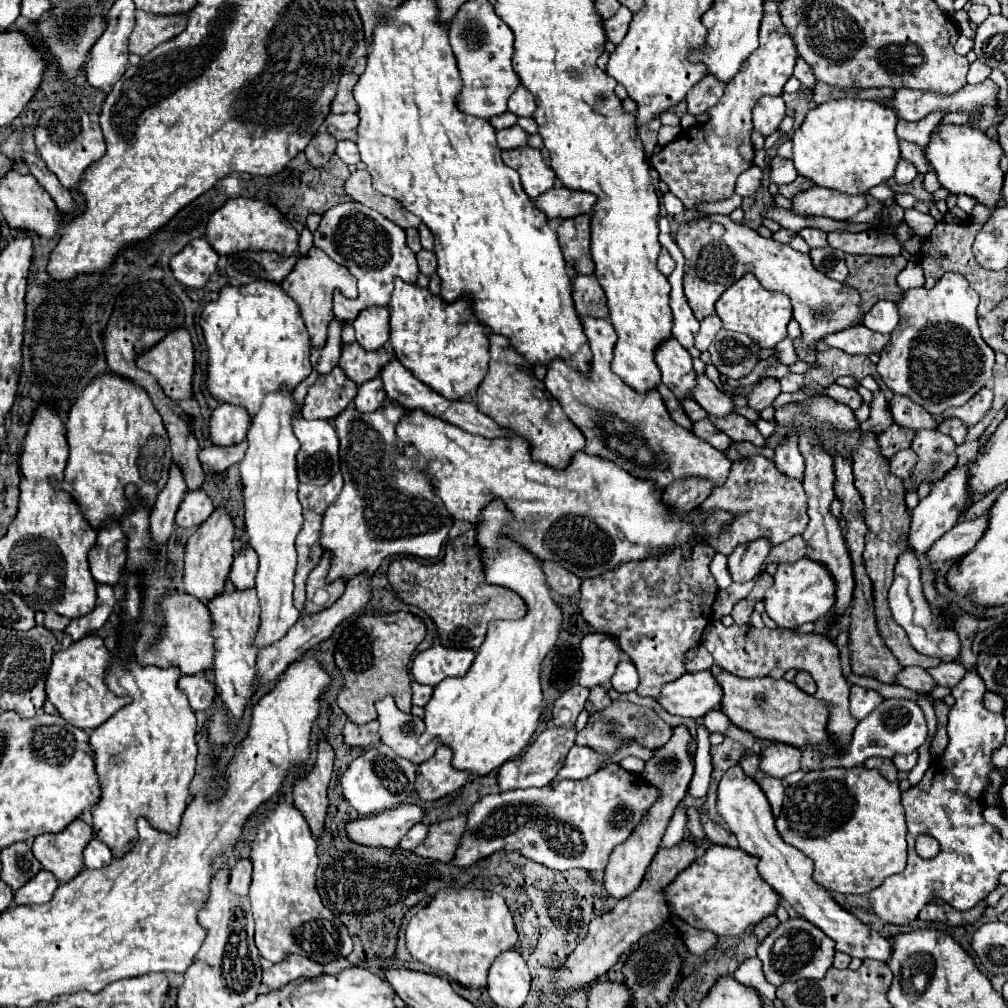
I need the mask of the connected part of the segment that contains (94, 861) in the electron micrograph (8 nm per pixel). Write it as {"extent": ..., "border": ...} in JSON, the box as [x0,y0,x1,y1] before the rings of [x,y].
{"extent":[84,840,112,868],"border":[[[90,840],[90,844],[84,850],[84,864],[86,868],[102,868],[112,862],[112,852],[106,848],[102,840]]]}

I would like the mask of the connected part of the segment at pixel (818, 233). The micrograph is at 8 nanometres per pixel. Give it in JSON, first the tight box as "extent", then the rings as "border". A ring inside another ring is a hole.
{"extent":[800,228,828,248],"border":[[[804,228],[804,230],[800,232],[800,236],[806,240],[806,244],[808,244],[810,248],[824,248],[824,246],[828,246],[828,242],[826,242],[826,232],[822,232],[822,230]]]}

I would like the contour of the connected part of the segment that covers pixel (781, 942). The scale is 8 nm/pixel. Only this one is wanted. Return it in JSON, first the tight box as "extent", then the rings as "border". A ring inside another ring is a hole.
{"extent":[758,918,834,986],"border":[[[790,918],[780,924],[772,936],[768,936],[758,946],[758,958],[764,964],[764,974],[768,982],[780,986],[784,982],[792,982],[798,978],[814,978],[820,980],[834,960],[834,940],[828,938],[820,928],[806,922],[804,918]]]}

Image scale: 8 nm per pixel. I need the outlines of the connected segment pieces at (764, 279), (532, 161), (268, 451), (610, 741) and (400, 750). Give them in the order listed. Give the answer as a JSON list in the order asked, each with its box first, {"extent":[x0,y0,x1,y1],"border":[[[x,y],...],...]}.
[{"extent":[676,214,864,346],"border":[[[710,214],[700,220],[682,224],[676,234],[676,244],[686,258],[684,294],[698,320],[716,314],[716,300],[744,272],[752,272],[766,290],[784,292],[792,298],[794,318],[798,320],[806,346],[816,346],[826,334],[860,324],[864,310],[860,308],[860,292],[836,280],[830,280],[812,266],[808,254],[796,252],[788,244],[766,240],[744,224],[736,224],[730,216]]]},{"extent":[502,146,556,200],"border":[[[530,146],[504,150],[502,160],[506,166],[518,170],[520,180],[522,180],[522,188],[532,200],[536,200],[540,194],[544,194],[546,190],[550,190],[554,186],[556,174],[542,160],[540,150],[534,150]]]},{"extent":[240,390,302,650],"border":[[[276,390],[268,394],[262,402],[262,408],[252,418],[248,428],[248,450],[244,462],[240,462],[240,474],[244,484],[244,502],[246,502],[246,532],[252,548],[258,552],[260,568],[256,574],[256,590],[262,608],[260,628],[252,642],[254,648],[264,650],[268,644],[274,644],[296,624],[300,612],[294,608],[292,590],[294,590],[294,572],[296,572],[296,546],[294,540],[302,528],[302,506],[298,500],[298,472],[296,472],[296,454],[298,440],[292,432],[292,422],[302,418],[300,406],[294,400],[292,390]]]},{"extent":[576,700,672,758],"border":[[[612,700],[612,704],[596,714],[592,714],[588,718],[588,724],[584,730],[578,732],[576,736],[576,744],[578,746],[588,746],[594,752],[610,758],[614,756],[624,744],[640,744],[646,748],[658,748],[662,746],[668,738],[672,736],[672,726],[668,726],[652,708],[646,706],[638,706],[632,702],[624,702],[624,700]]]},{"extent":[376,696,438,764],"border":[[[386,696],[376,702],[378,710],[378,722],[380,722],[380,738],[386,746],[390,746],[398,756],[422,764],[434,756],[434,750],[438,748],[436,740],[432,740],[428,746],[418,746],[418,738],[424,734],[424,720],[416,718],[412,714],[402,712],[392,696]]]}]

